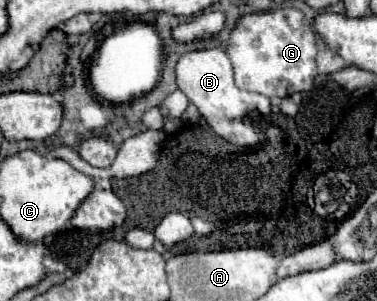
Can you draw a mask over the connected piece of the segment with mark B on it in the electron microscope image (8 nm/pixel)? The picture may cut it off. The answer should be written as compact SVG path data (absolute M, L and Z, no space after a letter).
M202 48L186 52L176 66L178 88L188 96L192 104L198 106L200 114L208 126L236 146L254 146L264 140L264 128L256 128L256 120L270 116L270 98L240 90L232 78L232 64L222 48Z

